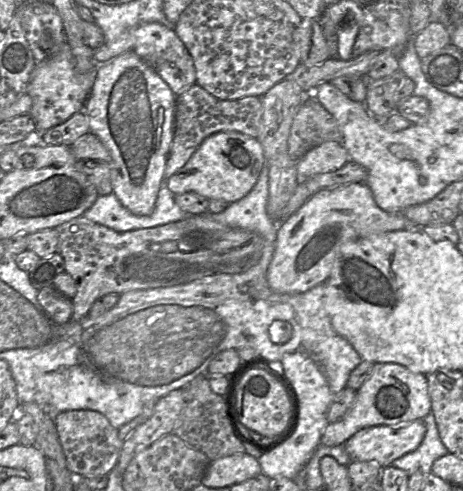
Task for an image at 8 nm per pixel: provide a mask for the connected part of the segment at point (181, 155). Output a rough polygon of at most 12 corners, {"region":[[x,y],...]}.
{"region":[[176,96],[164,181],[217,132],[258,137],[262,100]]}

